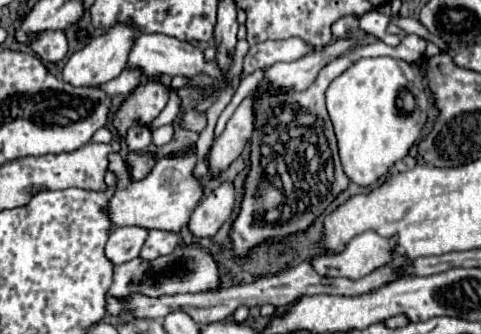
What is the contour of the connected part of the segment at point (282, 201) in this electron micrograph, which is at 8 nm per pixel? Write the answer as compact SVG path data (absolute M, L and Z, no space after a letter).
M405 35L399 47L389 47L383 41L371 43L325 65L307 91L257 99L255 131L251 137L251 171L245 181L241 213L231 231L231 243L237 255L249 253L261 241L279 241L289 233L307 229L337 193L347 189L349 179L341 169L333 125L325 109L325 91L329 83L361 57L389 55L415 63L425 55L425 47L427 39L419 35Z

